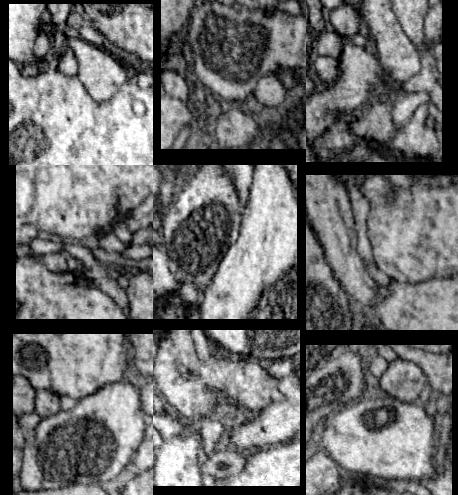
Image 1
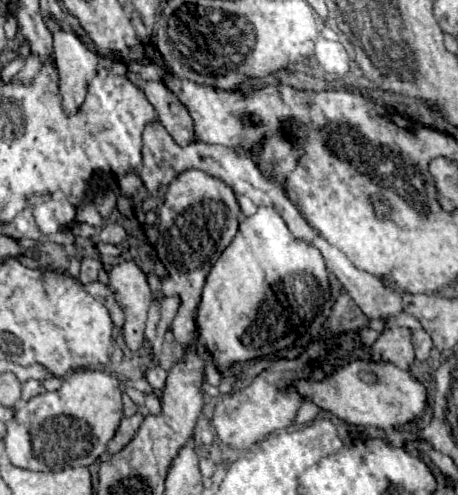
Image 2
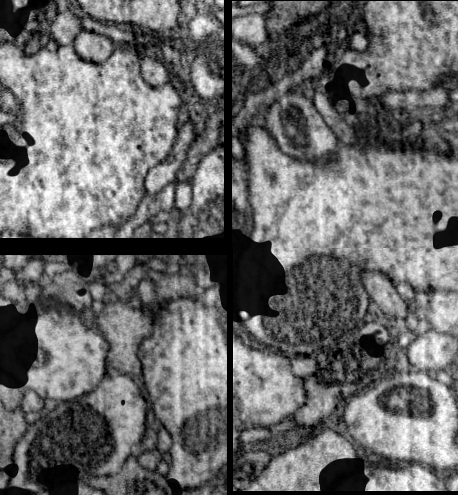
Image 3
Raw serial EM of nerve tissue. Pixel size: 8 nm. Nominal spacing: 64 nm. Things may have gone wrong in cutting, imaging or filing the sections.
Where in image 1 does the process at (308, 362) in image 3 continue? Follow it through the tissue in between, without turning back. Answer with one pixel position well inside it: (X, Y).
(280, 369)

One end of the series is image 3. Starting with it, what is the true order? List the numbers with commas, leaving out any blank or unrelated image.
3, 1, 2

